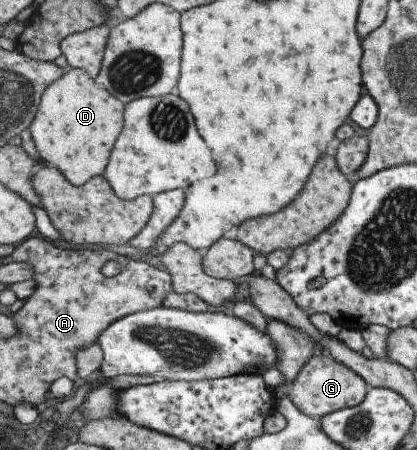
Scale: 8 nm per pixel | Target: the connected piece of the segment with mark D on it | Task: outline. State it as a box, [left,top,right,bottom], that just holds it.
[27,68,124,186]

